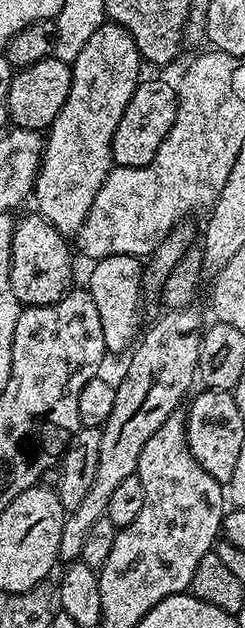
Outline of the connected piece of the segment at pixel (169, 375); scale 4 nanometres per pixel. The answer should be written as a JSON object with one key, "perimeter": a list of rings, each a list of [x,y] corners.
{"perimeter":[[[196,307],[168,309],[147,329],[148,326],[127,358],[128,370],[116,385],[114,411],[110,411],[110,419],[106,419],[100,429],[102,447],[94,483],[89,493],[82,498],[82,503],[78,503],[78,507],[64,518],[62,543],[58,543],[61,562],[71,563],[79,558],[82,542],[90,532],[90,527],[94,527],[94,523],[107,514],[113,492],[125,479],[130,479],[130,475],[136,473],[146,439],[150,439],[150,435],[154,435],[154,431],[158,431],[158,427],[162,427],[162,423],[166,423],[166,419],[170,419],[170,415],[181,408],[182,402],[189,396],[188,388],[192,381],[194,385],[197,380],[196,364],[200,354],[202,324]]]}

